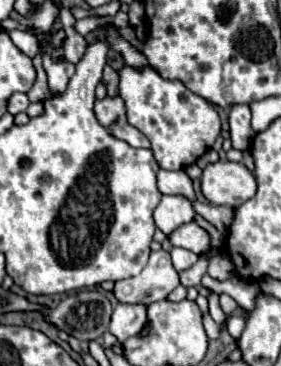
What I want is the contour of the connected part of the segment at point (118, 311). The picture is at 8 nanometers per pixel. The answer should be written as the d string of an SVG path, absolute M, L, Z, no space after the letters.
M118 304L112 314L110 332L124 342L130 336L136 336L146 324L146 304Z

